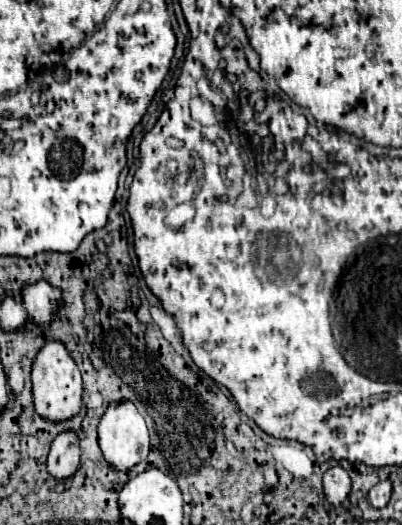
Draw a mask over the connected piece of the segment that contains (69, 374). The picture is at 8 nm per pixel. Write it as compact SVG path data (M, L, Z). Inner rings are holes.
M46 342L46 346L38 352L32 364L32 394L34 394L34 410L48 422L66 422L76 416L82 408L82 376L60 342Z

